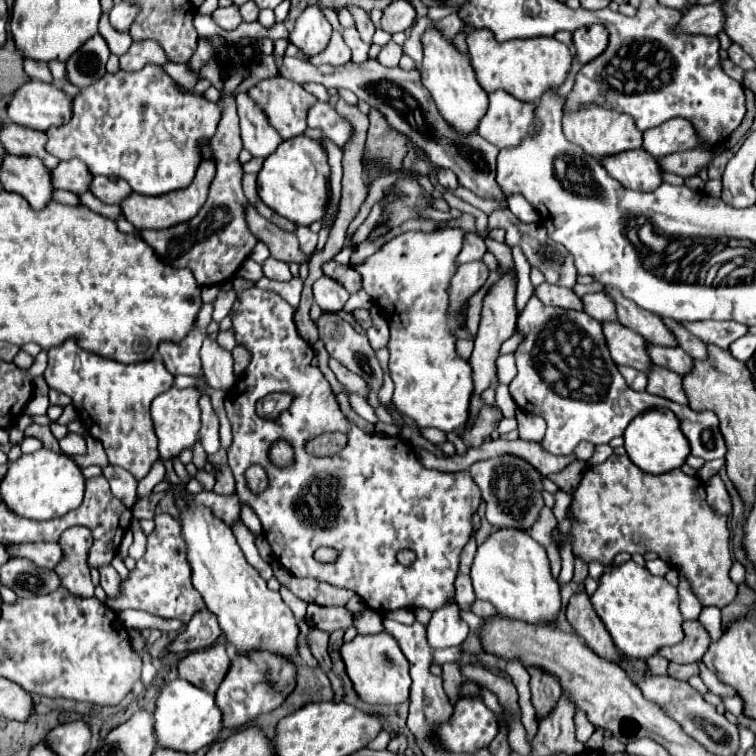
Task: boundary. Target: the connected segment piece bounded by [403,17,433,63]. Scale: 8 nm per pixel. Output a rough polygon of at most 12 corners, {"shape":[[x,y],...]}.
{"shape":[[421,17],[403,43],[403,53],[415,63],[423,57],[421,35],[431,25],[429,17]]}

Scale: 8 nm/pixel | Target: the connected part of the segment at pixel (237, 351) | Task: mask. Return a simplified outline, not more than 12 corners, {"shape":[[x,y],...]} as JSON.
{"shape":[[235,347],[233,355],[233,373],[241,377],[249,365],[249,353],[245,347]]}

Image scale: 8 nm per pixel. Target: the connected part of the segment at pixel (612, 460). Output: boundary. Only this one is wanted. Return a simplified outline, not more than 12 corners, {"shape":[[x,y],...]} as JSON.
{"shape":[[589,467],[573,553],[659,557],[701,605],[737,595],[727,517],[681,469]]}

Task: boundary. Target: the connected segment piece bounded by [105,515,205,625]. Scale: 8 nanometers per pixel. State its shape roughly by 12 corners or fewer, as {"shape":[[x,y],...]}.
{"shape":[[157,515],[111,609],[183,625],[205,607],[181,525]]}

